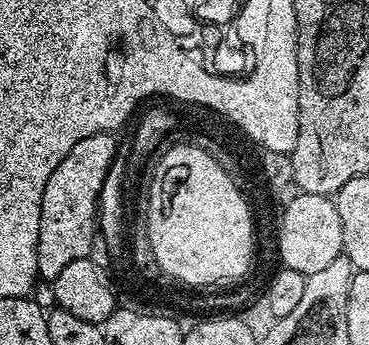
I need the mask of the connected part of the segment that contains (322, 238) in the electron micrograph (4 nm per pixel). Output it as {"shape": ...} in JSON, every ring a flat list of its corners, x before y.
{"shape":[[302,193,299,198,287,200,284,207,282,222,278,225,278,257,285,268,309,275,343,256,340,211,330,197]]}

